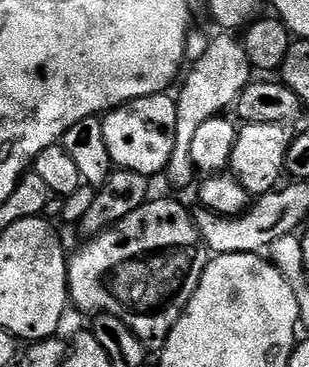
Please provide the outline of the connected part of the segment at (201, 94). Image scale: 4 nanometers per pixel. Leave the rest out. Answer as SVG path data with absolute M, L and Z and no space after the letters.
M218 33L214 40L202 51L202 56L194 63L194 68L181 80L182 88L176 91L178 104L178 120L176 121L176 141L172 149L170 163L166 166L164 179L170 182L174 191L182 191L185 187L193 188L196 183L194 162L190 156L192 137L199 131L204 121L219 118L229 112L237 103L240 93L252 82L252 68L244 53L241 42L233 39L233 34Z

